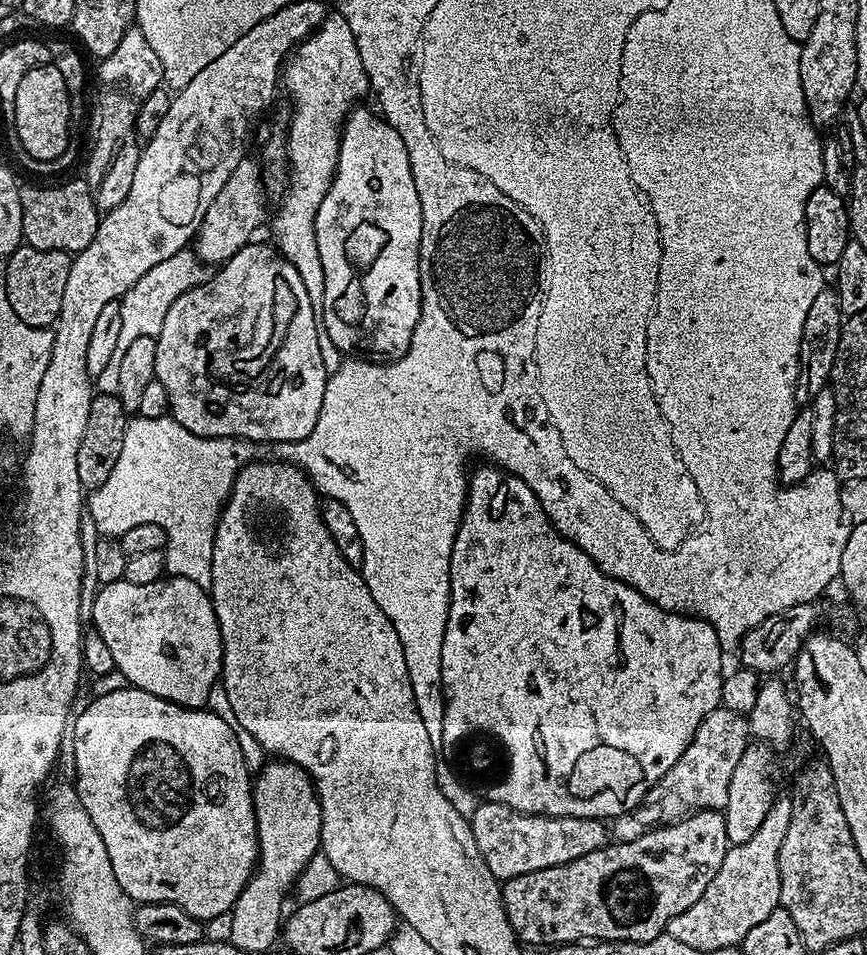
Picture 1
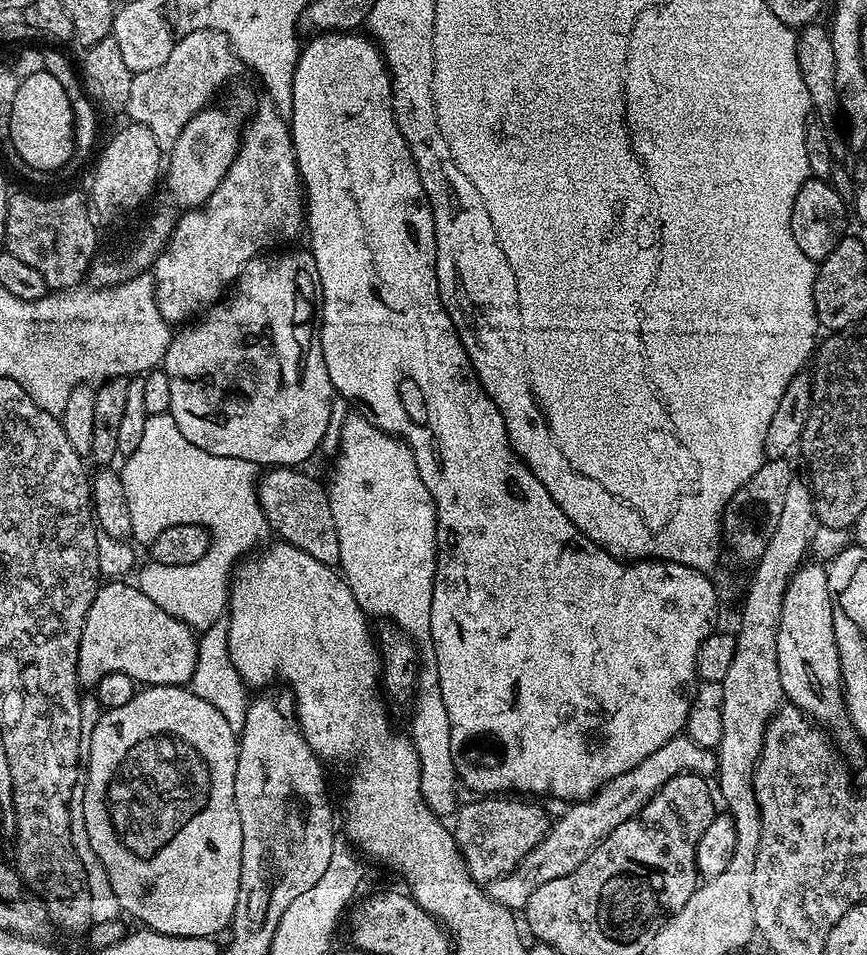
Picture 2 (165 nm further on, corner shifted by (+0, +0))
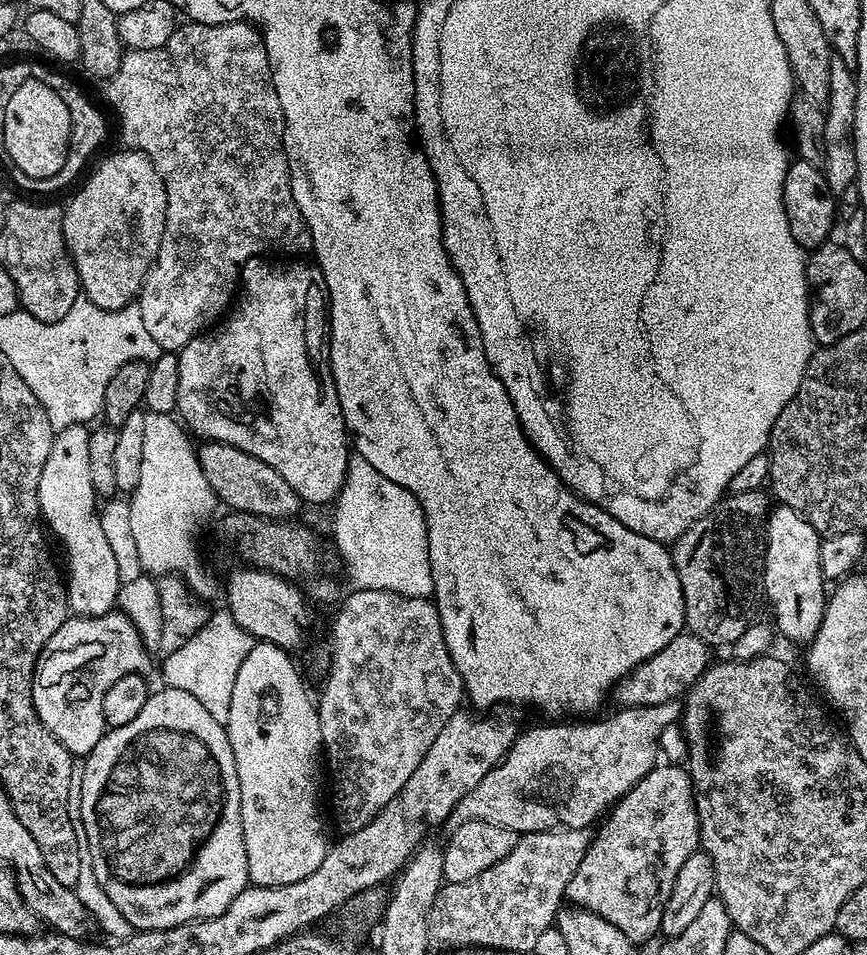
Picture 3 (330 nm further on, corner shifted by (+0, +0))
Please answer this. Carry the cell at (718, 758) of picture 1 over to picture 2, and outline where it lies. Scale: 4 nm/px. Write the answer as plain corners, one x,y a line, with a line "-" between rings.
687,734
675,736
670,742
658,746
650,758
644,758
634,766
634,770
626,770
626,774
618,774
618,778
607,780
605,784
586,800
571,805
572,808
560,821
553,823
548,831
548,837
526,856
509,876
493,880
490,884
490,894
500,904
513,910
524,910
528,907
528,899
538,886
550,882
554,878
562,878
562,874
570,874
586,862
586,858
595,848
608,837
622,822
639,816
642,809
648,805
650,798
670,778
693,772
695,776
711,777
717,771
718,756
713,749
703,748
694,742

